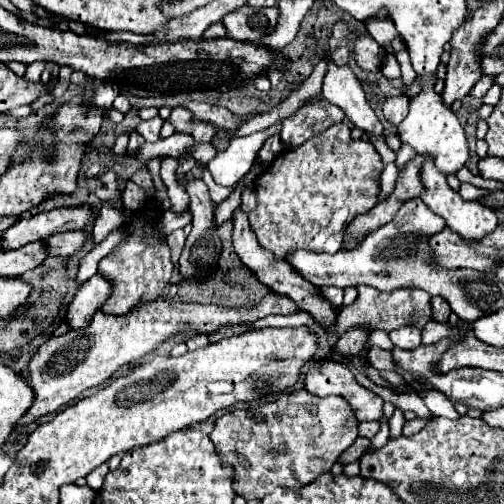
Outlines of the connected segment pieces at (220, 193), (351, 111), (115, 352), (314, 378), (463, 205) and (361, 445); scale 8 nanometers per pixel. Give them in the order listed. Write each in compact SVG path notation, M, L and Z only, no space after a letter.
M205 170L205 178L203 178L203 181L208 186L209 192L211 192L211 196L213 196L213 202L215 202L215 204L221 204L221 202L223 202L223 200L225 200L225 198L227 198L227 196L229 196L235 188L225 188L223 186L219 186L219 184L215 184L210 172L207 172L207 170Z
M329 58L329 68L323 80L323 96L339 106L345 116L363 132L371 136L383 134L383 124L365 100L365 92L347 66L335 66Z
M269 294L255 308L221 308L221 306L203 306L203 304L179 304L165 298L157 298L137 310L131 310L125 316L107 316L103 312L95 312L89 328L71 330L63 336L49 338L43 342L37 352L31 356L29 366L21 372L21 378L33 388L35 402L31 410L19 418L15 426L27 426L39 420L45 414L57 412L67 402L75 400L83 390L103 384L113 376L117 368L123 364L143 358L151 350L155 350L165 340L173 338L179 332L195 330L201 334L215 332L233 324L249 324L253 320L265 318L269 314L293 314L297 312L297 304L281 294Z
M333 360L313 362L313 368L305 378L305 390L323 398L341 396L359 422L381 420L383 416L383 400L363 388L345 364Z
M427 156L427 162L423 162L423 170L421 170L421 178L423 178L423 194L419 194L419 198L435 212L441 214L441 218L447 222L449 228L453 228L455 232L459 232L463 238L473 238L479 240L483 236L487 236L489 232L493 232L497 228L497 216L493 210L481 206L479 202L467 202L459 196L459 192L451 190L451 186L447 184L447 178L443 174L439 174L439 170L435 170L435 162L431 162L431 156Z
M357 438L357 440L339 456L339 462L341 462L341 464L357 462L367 448L369 448L369 440L367 440L367 438Z

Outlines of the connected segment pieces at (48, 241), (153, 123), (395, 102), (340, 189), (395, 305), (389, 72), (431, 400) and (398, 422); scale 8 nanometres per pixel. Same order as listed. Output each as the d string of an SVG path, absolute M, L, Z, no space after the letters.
M79 230L59 232L59 234L53 234L51 238L45 238L43 244L49 256L71 256L85 244L85 234Z
M159 116L139 122L135 132L139 132L147 142L157 142L159 140Z
M405 94L395 96L395 98L387 98L383 104L383 114L391 124L403 122L403 118L407 116L407 110L409 110L409 98Z
M343 122L329 126L323 134L307 140L303 146L295 150L287 150L279 154L257 178L255 192L259 196L257 208L249 214L251 230L259 238L259 244L275 254L275 258L285 258L289 250L305 248L311 252L329 252L335 254L341 250L343 234L347 224L359 216L369 212L377 204L379 180L377 176L383 170L383 160L375 146L369 140L353 140L349 126Z
M357 286L359 290L359 296L357 300L351 304L351 306L343 306L341 308L341 314L337 318L337 324L331 328L331 332L328 332L328 341L331 346L335 346L335 342L340 336L365 322L365 324L371 324L373 328L379 328L379 330L385 330L385 332L391 332L395 328L401 328L405 324L409 326L415 326L419 330L425 328L425 324L431 320L431 294L427 294L425 290L391 290L391 292L381 292L381 290L375 290L371 286Z
M389 54L389 56L387 56L387 60L385 60L385 62L383 62L383 66L381 66L381 72L383 72L383 76L385 76L387 80L395 80L395 78L399 78L399 76L401 76L399 62L395 60L395 56L393 56L393 54Z
M437 390L431 392L421 392L421 398L425 400L425 406L431 410L432 416L445 416L445 418L459 418L457 410L453 408L453 404L439 394Z
M395 408L393 416L389 418L389 426L391 426L391 438L401 436L401 428L403 428L403 424L405 424L405 416L403 416L403 412L401 412L399 408Z

